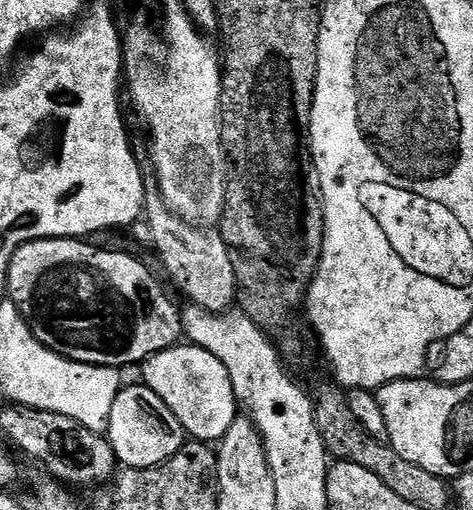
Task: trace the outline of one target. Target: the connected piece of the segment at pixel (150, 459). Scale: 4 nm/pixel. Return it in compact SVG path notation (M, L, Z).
M136 382L130 388L129 385L122 387L121 393L115 398L115 406L111 406L107 439L116 459L126 468L150 468L161 464L164 460L170 460L187 443L187 435L179 424L179 419L175 418L175 414L164 404L162 398L141 382Z

